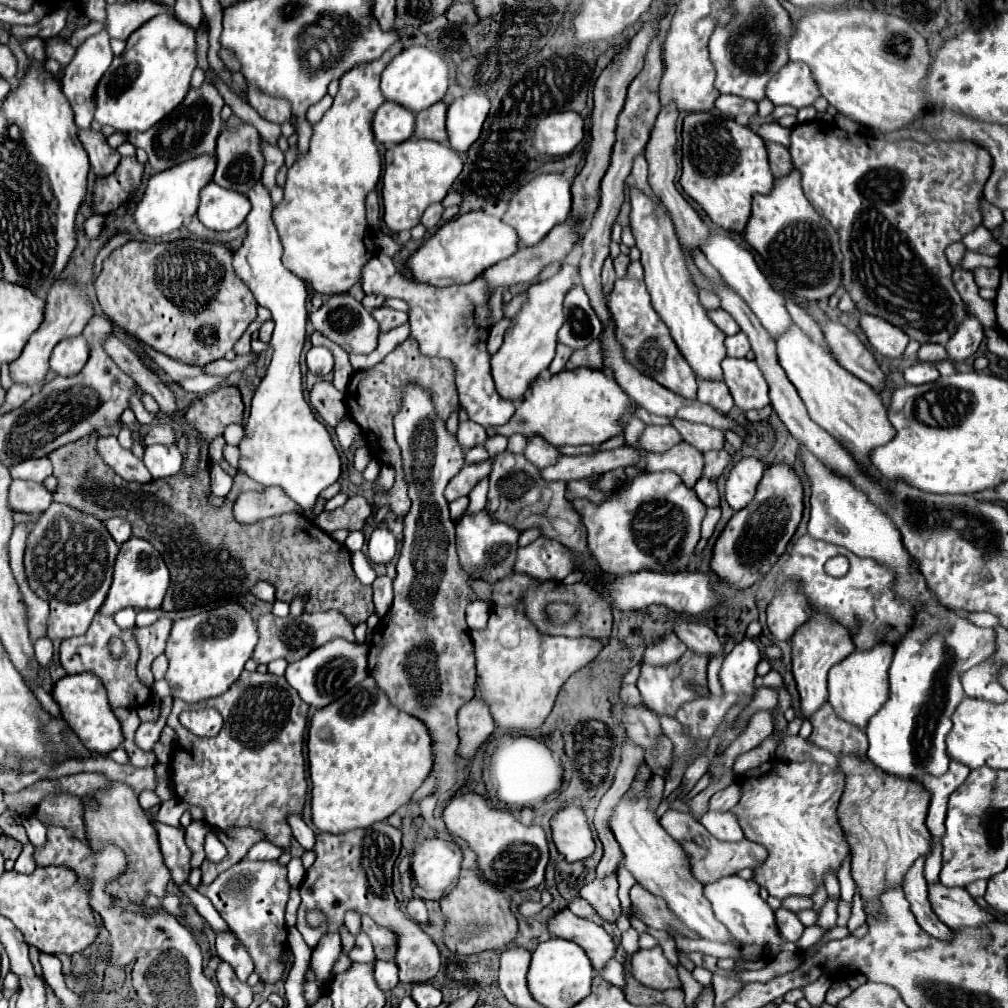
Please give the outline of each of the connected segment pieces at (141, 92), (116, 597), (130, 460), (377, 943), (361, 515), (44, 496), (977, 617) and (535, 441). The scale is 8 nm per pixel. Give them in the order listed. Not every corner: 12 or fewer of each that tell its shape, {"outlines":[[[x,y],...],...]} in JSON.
{"outlines":[[[142,24],[94,94],[94,120],[148,130],[186,96],[194,30]],[[132,536],[118,552],[108,598],[112,616],[156,610],[170,582],[160,552]],[[100,436],[96,452],[124,480],[152,480],[144,462]],[[362,916],[362,930],[378,960],[394,960],[396,936]],[[352,496],[314,522],[327,534],[360,530],[370,514],[364,496]],[[12,480],[10,506],[42,514],[54,500],[44,484]],[[968,614],[974,624],[982,628],[996,628],[1000,620],[992,614]],[[532,436],[524,458],[542,470],[556,462],[558,452],[550,442]]]}

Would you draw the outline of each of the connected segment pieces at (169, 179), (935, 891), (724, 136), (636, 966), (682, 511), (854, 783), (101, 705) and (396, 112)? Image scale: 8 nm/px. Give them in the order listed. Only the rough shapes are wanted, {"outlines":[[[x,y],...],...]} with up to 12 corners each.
{"outlines":[[[214,156],[148,180],[134,222],[148,240],[186,226]],[[964,888],[928,890],[936,916],[956,932],[996,920]],[[712,112],[682,126],[680,184],[744,232],[774,188],[766,144]],[[660,946],[638,950],[633,976],[656,990],[680,988]],[[674,472],[578,498],[612,576],[688,566],[706,514]],[[844,756],[838,814],[866,918],[930,854],[920,782]],[[64,676],[52,696],[88,752],[124,742],[102,680]],[[384,102],[372,120],[380,144],[412,138],[416,114]]]}

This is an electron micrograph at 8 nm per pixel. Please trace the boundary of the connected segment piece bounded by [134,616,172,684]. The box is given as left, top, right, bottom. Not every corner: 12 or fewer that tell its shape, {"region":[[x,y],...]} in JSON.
{"region":[[172,620],[138,628],[138,678],[152,684],[152,662],[166,648]]}

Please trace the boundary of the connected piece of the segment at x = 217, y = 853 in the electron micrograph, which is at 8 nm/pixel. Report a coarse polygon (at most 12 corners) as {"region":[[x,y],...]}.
{"region":[[214,832],[206,836],[206,860],[222,862],[228,850]]}

